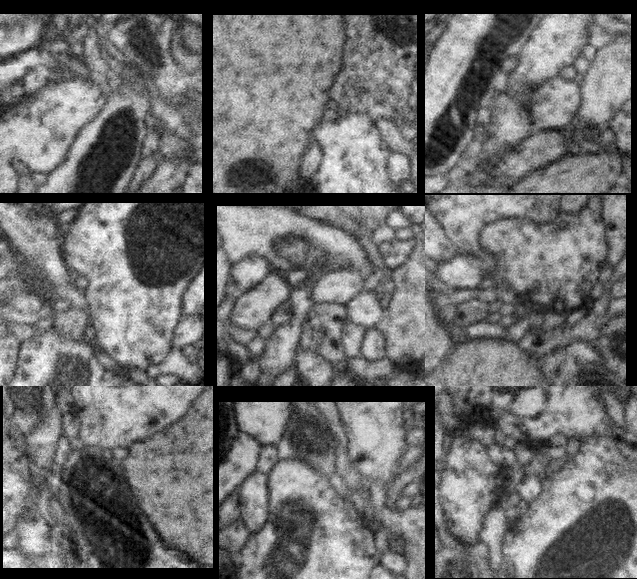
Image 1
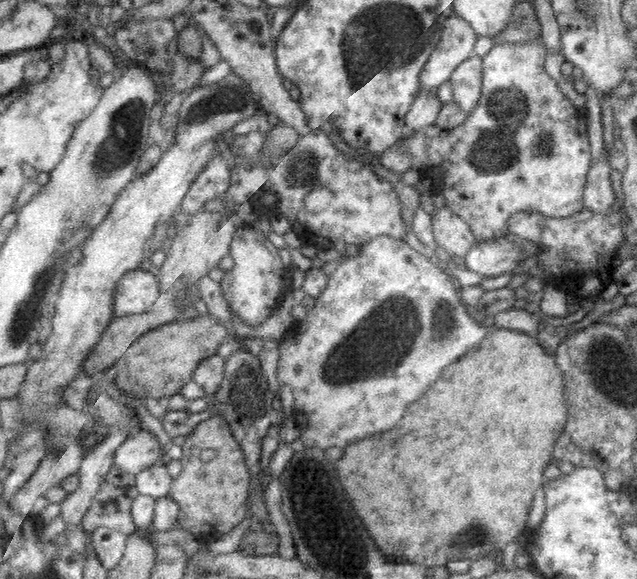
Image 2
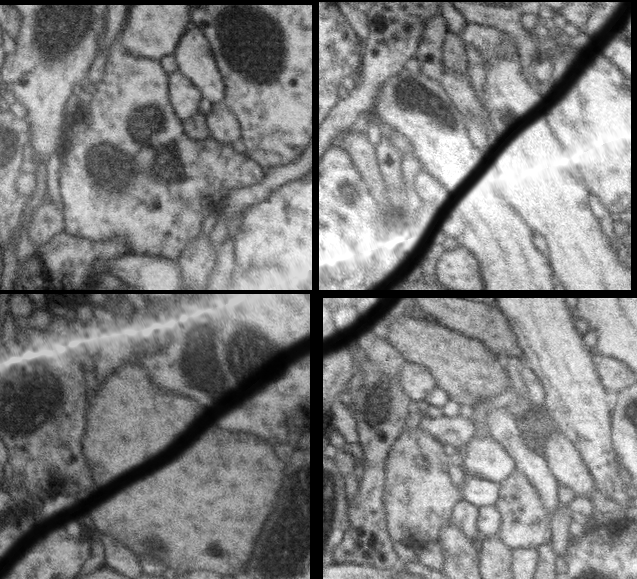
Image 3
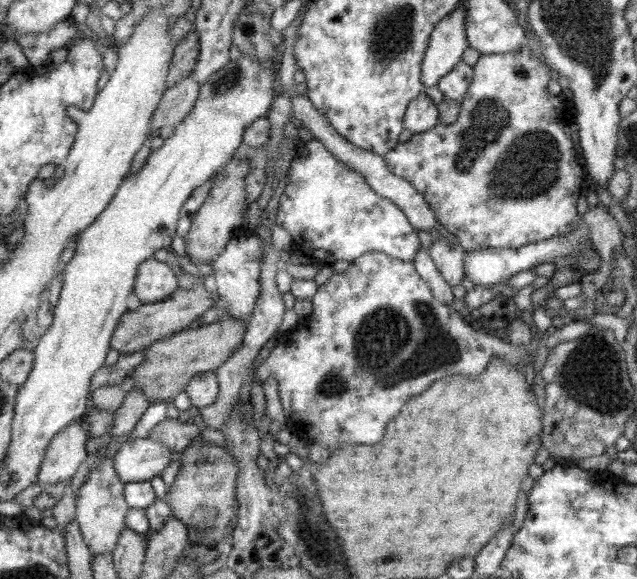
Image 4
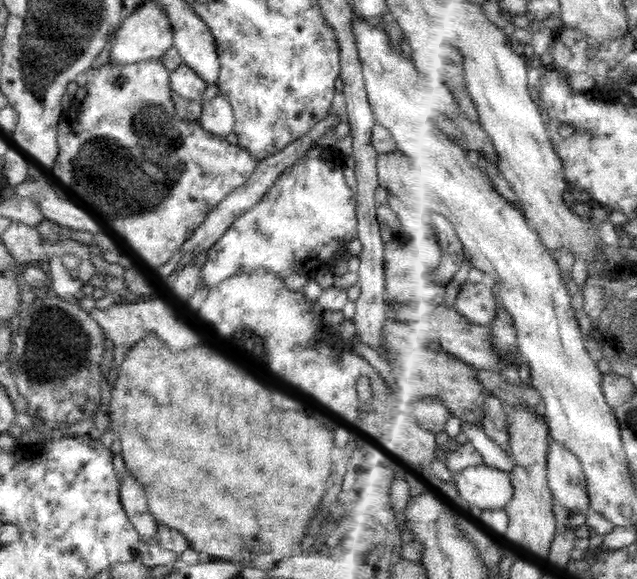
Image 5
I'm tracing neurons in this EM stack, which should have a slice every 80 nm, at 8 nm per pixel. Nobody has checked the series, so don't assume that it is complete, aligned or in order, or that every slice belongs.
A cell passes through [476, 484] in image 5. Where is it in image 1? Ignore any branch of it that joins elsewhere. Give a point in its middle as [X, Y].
[340, 288]

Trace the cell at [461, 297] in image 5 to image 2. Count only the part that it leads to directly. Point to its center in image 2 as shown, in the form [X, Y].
[136, 294]

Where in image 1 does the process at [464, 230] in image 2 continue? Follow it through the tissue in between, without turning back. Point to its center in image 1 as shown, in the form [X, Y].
[428, 237]

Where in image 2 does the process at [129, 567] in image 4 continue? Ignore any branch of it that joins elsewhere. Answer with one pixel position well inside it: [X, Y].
[130, 576]

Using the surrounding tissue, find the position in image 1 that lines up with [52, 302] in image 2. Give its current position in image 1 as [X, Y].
[479, 112]

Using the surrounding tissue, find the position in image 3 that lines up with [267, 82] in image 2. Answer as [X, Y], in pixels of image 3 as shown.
[368, 79]

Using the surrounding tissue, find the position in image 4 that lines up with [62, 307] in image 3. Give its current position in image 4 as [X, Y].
[579, 297]

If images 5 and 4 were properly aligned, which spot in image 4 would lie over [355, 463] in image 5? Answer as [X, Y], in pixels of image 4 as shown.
[284, 488]

